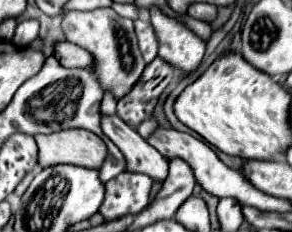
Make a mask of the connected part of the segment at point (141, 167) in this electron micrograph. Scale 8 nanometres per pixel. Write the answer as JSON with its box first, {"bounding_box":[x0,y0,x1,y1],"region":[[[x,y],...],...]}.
{"bounding_box":[101,115,169,181],"region":[[[117,115],[103,117],[101,127],[103,127],[103,133],[121,149],[127,161],[125,171],[149,175],[153,181],[167,179],[169,161],[163,155],[159,155],[155,147],[145,143],[145,139],[137,131],[133,131],[121,119],[117,119]]]}

